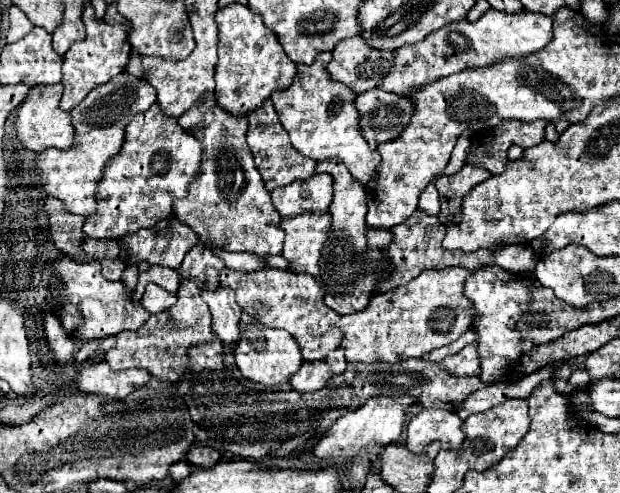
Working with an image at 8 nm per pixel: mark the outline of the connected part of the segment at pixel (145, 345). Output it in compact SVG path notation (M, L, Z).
M181 280L179 286L179 300L173 308L151 314L145 326L137 332L121 332L117 334L117 342L111 350L103 352L103 360L111 366L111 370L125 370L125 368L143 368L151 376L159 380L177 382L185 368L189 366L187 350L197 342L211 340L215 334L211 330L211 312L209 306L201 300L201 290L195 280Z

